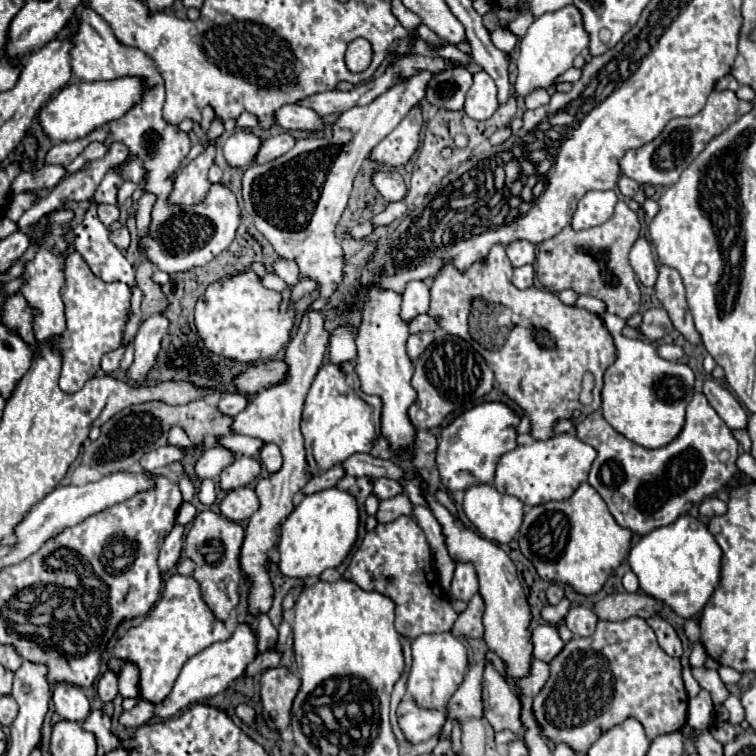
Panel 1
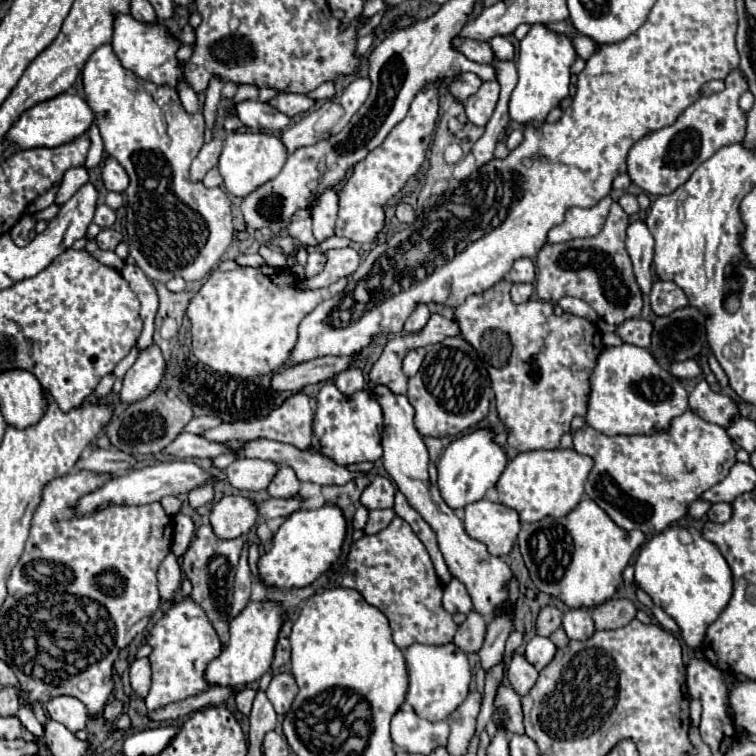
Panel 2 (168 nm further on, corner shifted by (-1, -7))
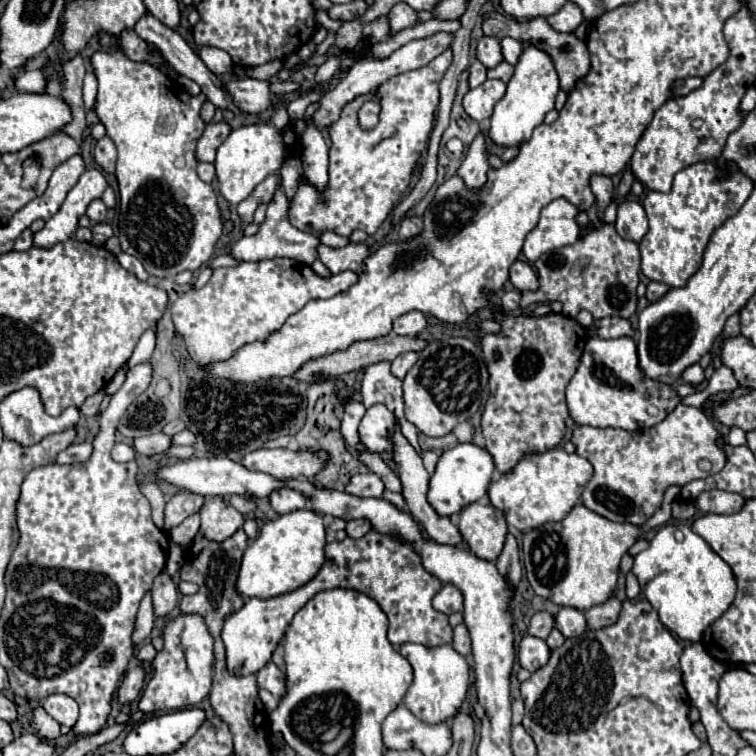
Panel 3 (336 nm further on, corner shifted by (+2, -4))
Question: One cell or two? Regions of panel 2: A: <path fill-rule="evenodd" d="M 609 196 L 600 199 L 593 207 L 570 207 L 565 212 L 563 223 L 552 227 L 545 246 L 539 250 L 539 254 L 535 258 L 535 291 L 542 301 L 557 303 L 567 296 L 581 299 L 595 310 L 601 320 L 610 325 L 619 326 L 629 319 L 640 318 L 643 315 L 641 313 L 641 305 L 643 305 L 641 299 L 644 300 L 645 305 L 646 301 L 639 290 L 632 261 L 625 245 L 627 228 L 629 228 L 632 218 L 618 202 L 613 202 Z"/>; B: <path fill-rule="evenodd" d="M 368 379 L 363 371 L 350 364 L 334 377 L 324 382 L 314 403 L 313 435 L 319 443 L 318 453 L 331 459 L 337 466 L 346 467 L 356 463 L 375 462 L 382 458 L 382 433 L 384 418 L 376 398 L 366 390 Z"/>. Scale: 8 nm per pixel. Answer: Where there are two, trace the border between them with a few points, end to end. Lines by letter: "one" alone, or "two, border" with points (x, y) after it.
A: two, border (613, 202), (609, 207), (604, 224), (597, 234), (546, 244)
B: two, border (333, 380), (334, 384), (347, 394), (360, 388), (365, 389)

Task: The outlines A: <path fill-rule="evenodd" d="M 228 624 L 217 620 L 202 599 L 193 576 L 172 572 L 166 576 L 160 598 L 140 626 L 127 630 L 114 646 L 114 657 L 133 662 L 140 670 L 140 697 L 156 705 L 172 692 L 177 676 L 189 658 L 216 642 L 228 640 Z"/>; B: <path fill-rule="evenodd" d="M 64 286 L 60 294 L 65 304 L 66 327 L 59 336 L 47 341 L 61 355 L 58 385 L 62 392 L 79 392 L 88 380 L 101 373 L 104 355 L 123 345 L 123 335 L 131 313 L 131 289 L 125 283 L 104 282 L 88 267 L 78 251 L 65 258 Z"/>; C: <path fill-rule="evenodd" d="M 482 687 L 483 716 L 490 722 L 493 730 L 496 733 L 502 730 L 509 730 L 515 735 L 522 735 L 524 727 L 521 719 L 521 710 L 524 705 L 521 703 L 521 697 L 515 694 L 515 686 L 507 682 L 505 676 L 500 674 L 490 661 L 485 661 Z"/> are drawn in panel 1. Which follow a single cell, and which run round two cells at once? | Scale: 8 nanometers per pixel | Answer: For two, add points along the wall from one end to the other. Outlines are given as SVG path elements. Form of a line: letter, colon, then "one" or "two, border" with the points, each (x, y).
A: one
B: one
C: one

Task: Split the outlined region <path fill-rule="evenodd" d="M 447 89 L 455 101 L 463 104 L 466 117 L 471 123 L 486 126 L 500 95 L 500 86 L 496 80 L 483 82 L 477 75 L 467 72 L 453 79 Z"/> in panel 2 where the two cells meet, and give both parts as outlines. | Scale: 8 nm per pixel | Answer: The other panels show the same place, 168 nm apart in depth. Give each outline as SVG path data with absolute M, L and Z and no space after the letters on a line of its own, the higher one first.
M467 72L459 74L457 79L453 79L453 83L451 83L447 89L449 93L455 97L455 101L463 103L467 101L471 95L477 93L477 90L483 83L477 75Z
M496 80L484 81L477 93L462 103L469 121L478 126L486 126L493 116L499 95L500 86Z

